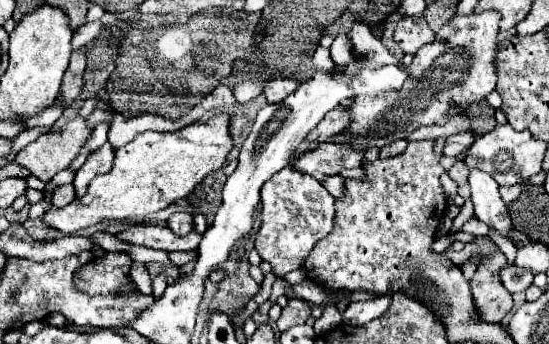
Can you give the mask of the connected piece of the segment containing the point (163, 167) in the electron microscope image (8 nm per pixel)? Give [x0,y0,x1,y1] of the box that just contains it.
[43,114,233,234]

